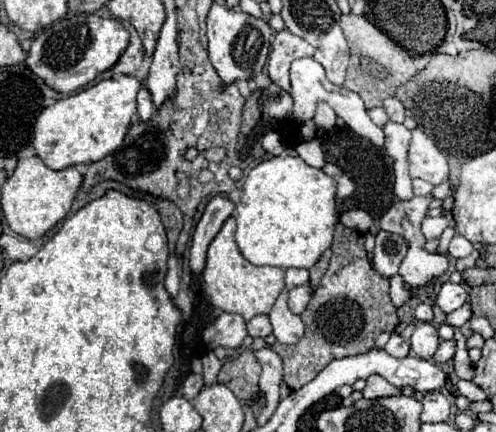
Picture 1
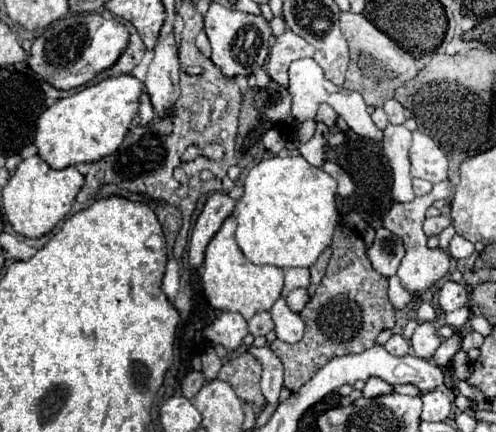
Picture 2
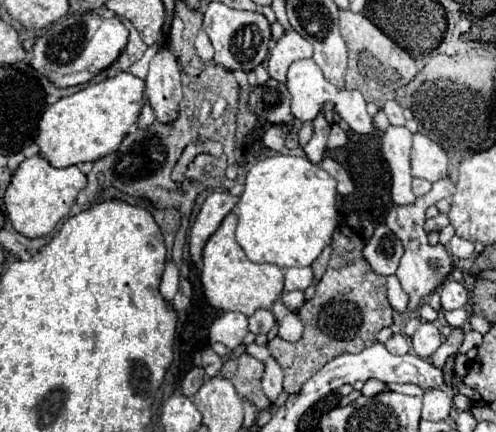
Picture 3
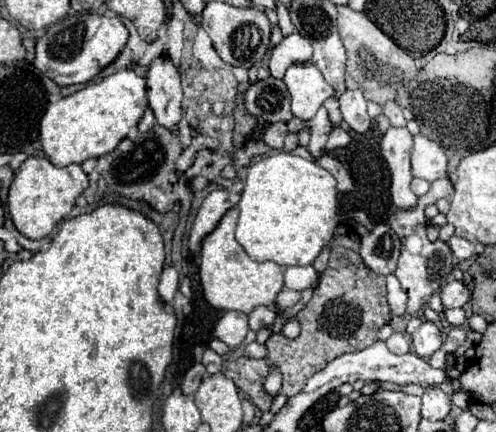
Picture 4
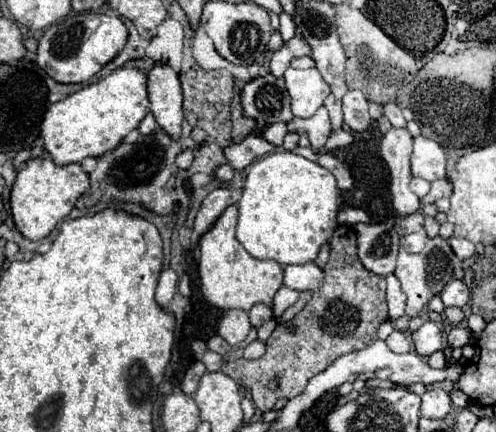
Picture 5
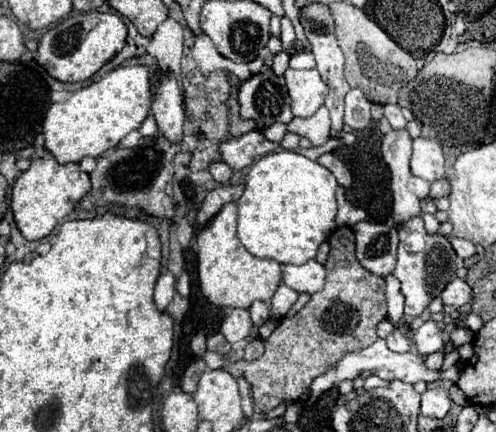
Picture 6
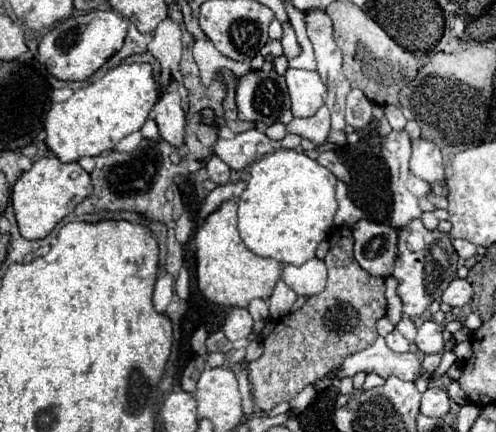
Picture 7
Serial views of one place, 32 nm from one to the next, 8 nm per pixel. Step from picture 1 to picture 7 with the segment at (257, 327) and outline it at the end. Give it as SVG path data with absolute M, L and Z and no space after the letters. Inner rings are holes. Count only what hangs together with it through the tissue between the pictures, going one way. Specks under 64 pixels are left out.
M260 298L252 300L248 304L248 312L252 314L254 320L268 320L268 304L266 304L266 300L260 300Z

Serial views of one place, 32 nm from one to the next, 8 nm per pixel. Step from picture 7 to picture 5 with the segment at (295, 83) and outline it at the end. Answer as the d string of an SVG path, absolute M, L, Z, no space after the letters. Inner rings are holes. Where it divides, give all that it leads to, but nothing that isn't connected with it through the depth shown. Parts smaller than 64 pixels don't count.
M288 68L284 72L286 88L292 98L292 114L298 118L310 118L322 106L324 98L330 94L328 84L324 84L316 68L296 70Z

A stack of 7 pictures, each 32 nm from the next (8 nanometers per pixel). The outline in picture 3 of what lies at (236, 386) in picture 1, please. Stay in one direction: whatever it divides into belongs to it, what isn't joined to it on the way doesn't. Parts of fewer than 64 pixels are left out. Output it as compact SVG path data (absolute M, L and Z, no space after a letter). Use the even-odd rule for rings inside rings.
M242 354L240 358L234 358L234 360L226 360L220 370L220 376L232 380L236 392L242 398L250 400L258 410L270 408L271 403L262 391L262 362L260 360L248 354Z

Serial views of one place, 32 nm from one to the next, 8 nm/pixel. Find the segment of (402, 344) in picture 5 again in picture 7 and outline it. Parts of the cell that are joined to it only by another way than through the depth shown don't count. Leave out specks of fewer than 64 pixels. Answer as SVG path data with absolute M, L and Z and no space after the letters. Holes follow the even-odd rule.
M392 330L392 332L386 336L386 344L388 344L388 348L394 350L394 352L410 352L410 350L412 350L410 342L408 342L398 330Z

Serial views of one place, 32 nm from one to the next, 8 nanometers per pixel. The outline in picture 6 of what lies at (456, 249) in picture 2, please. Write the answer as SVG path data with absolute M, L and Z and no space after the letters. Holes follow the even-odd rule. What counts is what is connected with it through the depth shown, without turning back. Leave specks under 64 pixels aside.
M452 238L450 242L452 242L452 246L454 246L456 254L458 254L460 258L464 258L464 260L476 254L476 246L474 246L472 242L468 242L468 240L462 240L462 238Z

